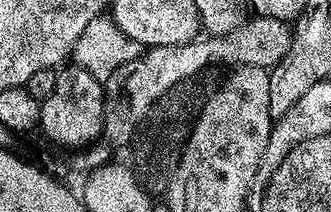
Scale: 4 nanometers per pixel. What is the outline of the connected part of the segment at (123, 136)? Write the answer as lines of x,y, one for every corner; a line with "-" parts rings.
255,16
227,35
199,37
180,46
147,48
134,60
137,63
150,63
150,59
158,59
158,71
154,71
154,75
142,75
142,79
134,79
134,95
130,95
130,91
122,91
122,95
110,95
110,86
103,84
100,142
104,149
111,152
117,150
117,147
125,148
135,131
136,123
147,108
171,88
195,78
200,71
214,65
272,69
290,51
292,39
291,26
285,20

